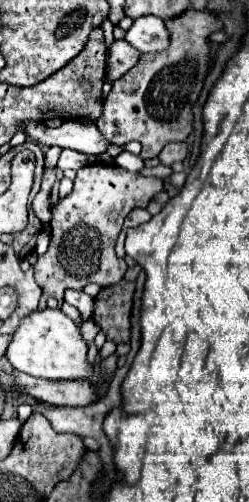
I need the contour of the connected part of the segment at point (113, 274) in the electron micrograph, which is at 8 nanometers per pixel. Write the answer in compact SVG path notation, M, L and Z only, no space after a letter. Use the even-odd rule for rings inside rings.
M95 162L81 168L73 192L53 208L51 246L35 264L35 280L43 291L39 310L47 308L47 298L57 298L61 302L67 288L83 290L91 282L105 288L121 282L129 268L113 250L121 226L133 208L147 208L151 198L161 190L163 182L159 178L127 172L115 164Z

